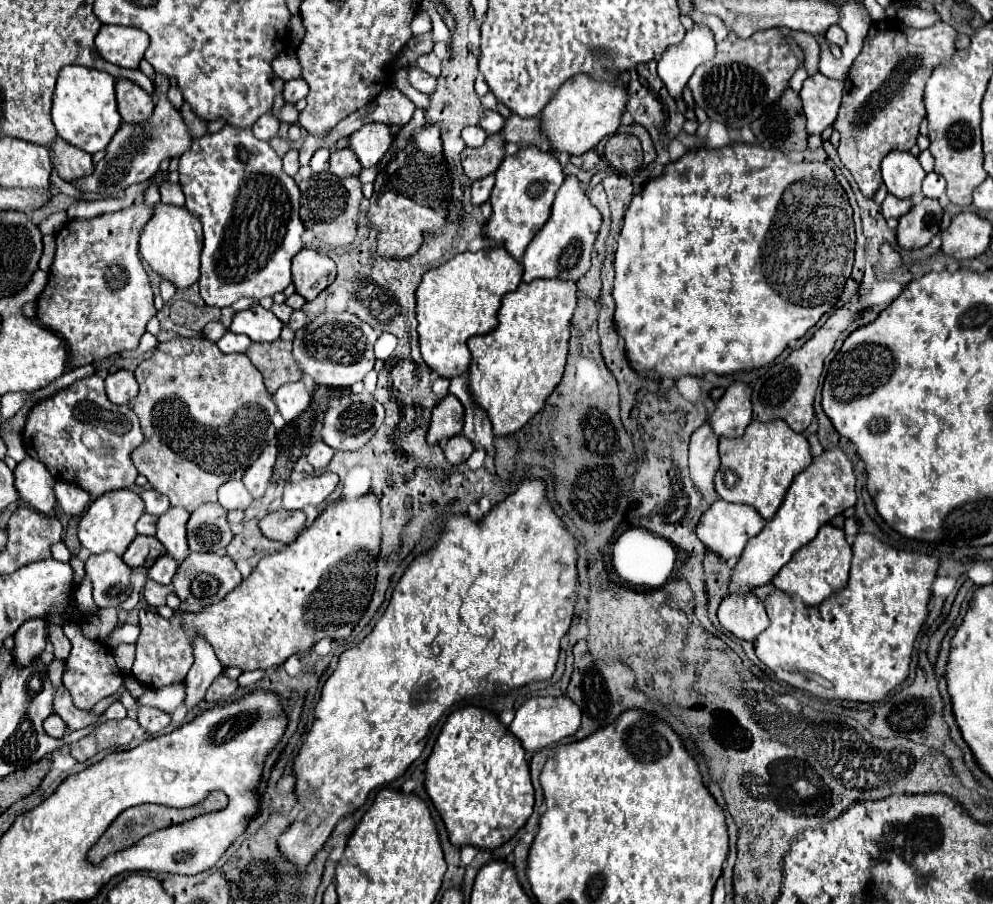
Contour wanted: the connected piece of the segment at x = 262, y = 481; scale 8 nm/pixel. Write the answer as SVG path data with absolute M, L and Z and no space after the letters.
M270 444L270 446L266 446L266 450L262 450L258 460L246 470L242 480L254 498L260 498L264 494L264 490L268 488L274 462L276 462L276 446Z

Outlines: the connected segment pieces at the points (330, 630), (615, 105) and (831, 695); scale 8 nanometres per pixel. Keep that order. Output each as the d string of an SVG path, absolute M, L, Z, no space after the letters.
M364 494L356 500L336 500L334 504L328 504L314 524L304 528L282 552L264 556L254 572L242 580L238 590L230 592L222 602L204 606L200 612L178 610L172 618L162 618L148 608L140 610L140 636L136 640L132 676L148 688L182 682L194 662L192 640L196 636L210 642L224 668L236 666L242 672L276 668L292 654L308 652L324 636L334 640L348 638L372 598L380 536L380 504L374 494Z
M578 74L570 78L570 82L566 82L562 90L558 90L554 102L550 102L546 110L542 110L540 130L548 138L552 152L568 152L572 156L580 156L596 148L596 144L602 138L616 134L626 102L628 102L626 86L596 82L586 74Z
M858 534L852 552L854 558L848 586L824 600L820 606L806 606L800 598L788 596L782 590L770 594L764 600L770 626L756 638L754 648L758 660L794 688L828 700L880 702L908 676L914 640L928 616L930 586L936 578L938 560L926 554L894 550L872 534Z

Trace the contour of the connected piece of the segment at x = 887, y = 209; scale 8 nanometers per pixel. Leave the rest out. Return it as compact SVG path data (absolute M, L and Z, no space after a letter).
M886 196L886 200L882 202L882 214L884 218L900 218L904 214L908 214L912 208L912 202L910 200L898 200L896 196Z

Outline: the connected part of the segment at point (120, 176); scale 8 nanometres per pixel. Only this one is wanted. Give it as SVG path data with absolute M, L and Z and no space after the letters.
M156 72L154 84L156 84L156 92L160 96L156 102L154 114L142 124L126 124L124 122L118 128L118 134L114 134L114 138L110 140L110 146L106 146L106 158L102 158L96 164L96 168L90 176L76 180L74 182L76 188L86 190L86 192L106 194L106 196L120 196L130 184L146 182L148 178L152 178L160 170L160 162L164 158L174 158L174 156L180 156L186 150L190 150L192 136L182 120L182 114L166 98L166 92L168 92L166 74Z

